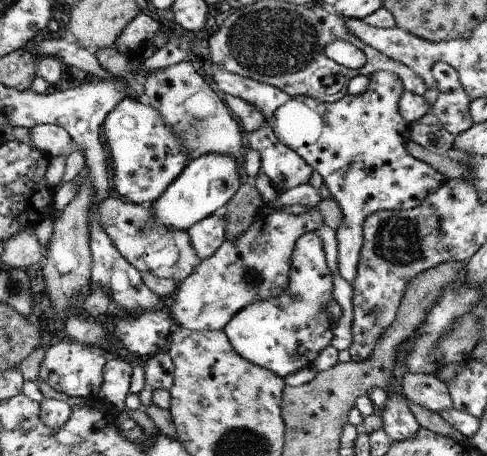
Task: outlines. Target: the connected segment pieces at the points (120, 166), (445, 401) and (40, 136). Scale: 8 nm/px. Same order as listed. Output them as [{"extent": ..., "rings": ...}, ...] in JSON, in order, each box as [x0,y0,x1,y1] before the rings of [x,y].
[{"extent":[101,99,189,204],"rings":[[[124,99],[120,104],[106,116],[101,125],[101,136],[105,147],[110,150],[107,154],[112,158],[112,178],[114,188],[120,196],[127,198],[129,202],[142,204],[152,204],[161,194],[166,192],[166,188],[176,180],[184,167],[188,164],[189,150],[181,143],[180,135],[171,131],[167,127],[162,115],[144,99]]]},{"extent":[403,373,453,413],"rings":[[[406,373],[403,376],[403,393],[407,400],[420,404],[432,412],[441,413],[453,408],[447,384],[436,374]]]},{"extent":[30,124,74,159],"rings":[[[40,124],[30,129],[32,145],[40,152],[46,152],[50,159],[68,158],[74,147],[70,134],[54,124]]]}]

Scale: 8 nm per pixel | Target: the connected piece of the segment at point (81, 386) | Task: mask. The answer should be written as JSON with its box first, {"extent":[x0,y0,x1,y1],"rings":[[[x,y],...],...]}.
{"extent":[39,342,109,398],"rings":[[[58,342],[45,351],[45,358],[40,364],[39,376],[60,394],[72,398],[96,398],[103,382],[104,366],[109,356],[100,346],[84,346],[78,342]]]}

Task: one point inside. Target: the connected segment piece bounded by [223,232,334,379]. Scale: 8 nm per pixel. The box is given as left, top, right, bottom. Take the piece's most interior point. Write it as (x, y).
(284, 333)

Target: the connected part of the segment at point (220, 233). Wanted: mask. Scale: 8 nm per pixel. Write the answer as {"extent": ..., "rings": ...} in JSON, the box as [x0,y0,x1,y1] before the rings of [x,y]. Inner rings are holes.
{"extent":[187,210,227,261],"rings":[[[224,210],[212,213],[187,230],[190,242],[202,261],[210,258],[225,241],[227,222],[224,214]]]}

